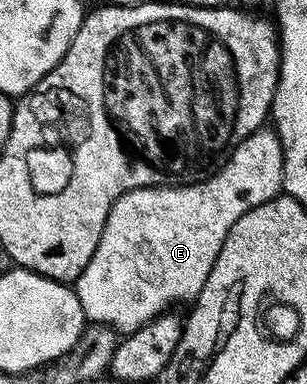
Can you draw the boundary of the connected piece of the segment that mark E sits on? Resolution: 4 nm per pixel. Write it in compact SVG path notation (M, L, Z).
M263 126L248 138L244 138L244 142L240 142L240 146L236 146L236 150L230 155L225 166L215 176L209 176L207 180L201 180L198 184L183 182L177 186L137 188L131 192L126 192L112 206L112 210L108 214L108 222L104 222L104 234L100 234L100 242L96 246L96 254L92 254L88 266L84 266L84 270L72 284L75 294L79 296L80 305L83 307L87 321L90 324L105 324L107 328L112 328L119 334L129 334L140 330L145 324L162 315L163 312L171 311L175 306L178 306L174 304L180 303L181 300L186 300L186 302L193 301L194 297L200 294L204 282L208 282L208 274L212 274L212 266L216 262L216 254L220 254L220 246L224 246L224 238L228 238L228 230L232 230L232 226L236 226L236 222L241 216L248 214L248 210L268 202L273 196L279 195L281 192L282 143L278 141L278 133L270 126Z

